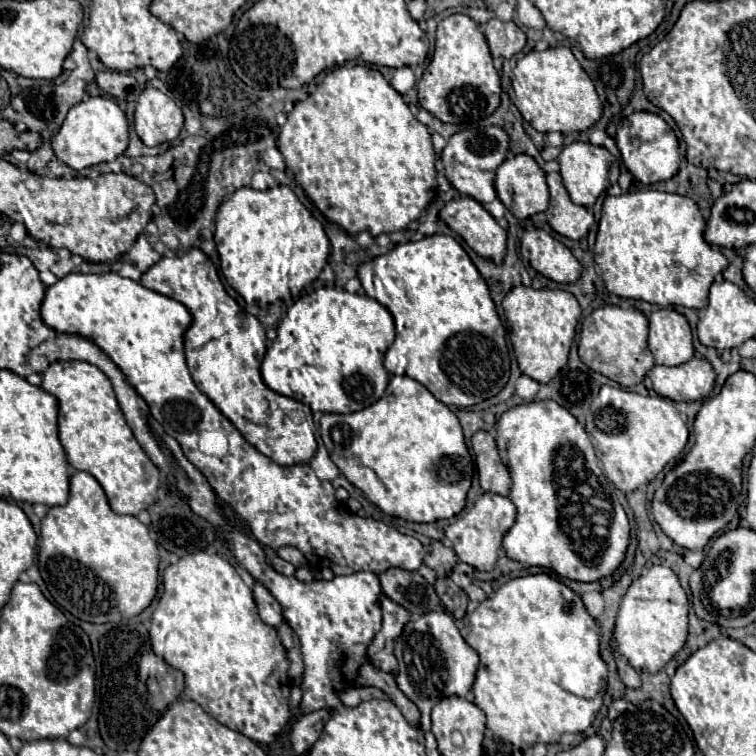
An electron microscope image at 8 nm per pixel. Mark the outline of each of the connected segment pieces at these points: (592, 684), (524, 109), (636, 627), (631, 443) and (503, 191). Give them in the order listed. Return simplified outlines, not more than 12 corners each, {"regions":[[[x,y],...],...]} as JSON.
{"regions":[[[547,575],[467,615],[475,705],[521,747],[585,731],[607,663]],[[569,47],[513,69],[515,105],[541,133],[585,131],[603,113]],[[653,565],[629,585],[613,633],[637,671],[685,645],[689,599]],[[603,385],[587,433],[625,495],[687,445],[673,403]],[[531,155],[495,171],[501,203],[517,219],[549,205],[545,173]]]}

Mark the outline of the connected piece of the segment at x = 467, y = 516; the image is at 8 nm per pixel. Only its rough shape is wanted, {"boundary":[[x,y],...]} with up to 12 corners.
{"boundary":[[485,493],[445,535],[463,563],[493,571],[515,523],[509,497]]}

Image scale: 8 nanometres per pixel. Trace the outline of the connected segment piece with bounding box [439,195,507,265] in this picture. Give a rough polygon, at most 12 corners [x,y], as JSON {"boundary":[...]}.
{"boundary":[[471,197],[439,217],[477,255],[503,263],[507,231]]}

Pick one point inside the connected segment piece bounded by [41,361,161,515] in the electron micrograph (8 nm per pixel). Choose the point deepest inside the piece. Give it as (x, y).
(93, 432)

